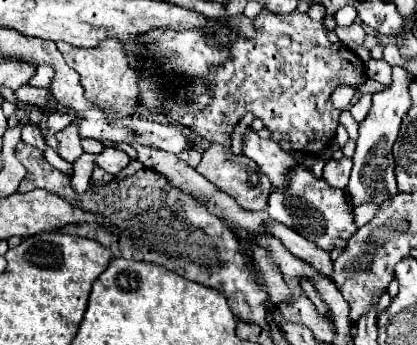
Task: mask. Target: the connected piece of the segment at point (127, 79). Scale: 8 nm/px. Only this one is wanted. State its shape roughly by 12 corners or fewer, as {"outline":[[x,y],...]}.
{"outline":[[118,39],[96,49],[56,42],[88,101],[140,111],[138,75]]}

